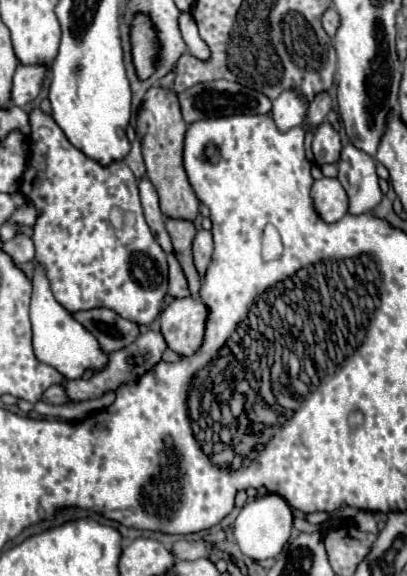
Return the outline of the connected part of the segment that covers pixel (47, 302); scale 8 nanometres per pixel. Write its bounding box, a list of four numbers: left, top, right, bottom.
[31,263,107,379]

